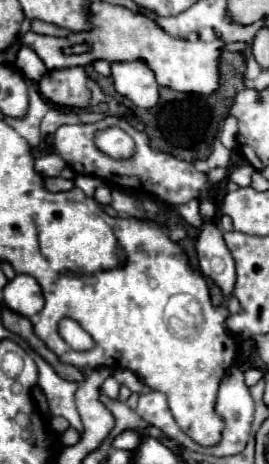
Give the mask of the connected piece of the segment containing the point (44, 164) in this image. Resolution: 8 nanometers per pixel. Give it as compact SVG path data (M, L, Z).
M44 154L36 160L36 172L44 178L48 176L60 176L62 168L66 166L66 162L60 158L60 154Z

